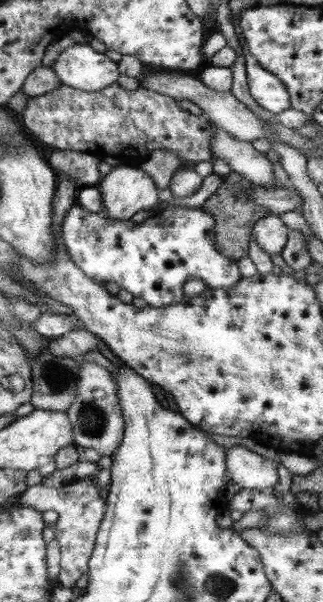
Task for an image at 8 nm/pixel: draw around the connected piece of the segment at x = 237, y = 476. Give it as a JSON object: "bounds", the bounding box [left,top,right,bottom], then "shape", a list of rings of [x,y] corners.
{"bounds":[227,445,279,489],"shape":[[[233,445],[227,449],[227,470],[235,484],[245,489],[266,489],[279,482],[277,463],[247,449]]]}

